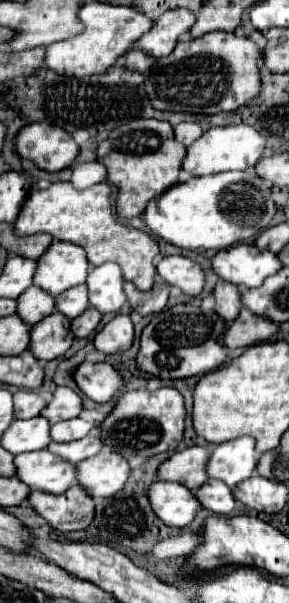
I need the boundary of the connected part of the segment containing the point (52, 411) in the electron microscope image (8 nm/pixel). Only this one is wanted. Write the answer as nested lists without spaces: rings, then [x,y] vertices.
[[[64,386],[54,388],[54,396],[48,402],[48,406],[40,412],[50,424],[56,424],[60,420],[70,420],[76,418],[82,412],[82,400],[80,396]]]

